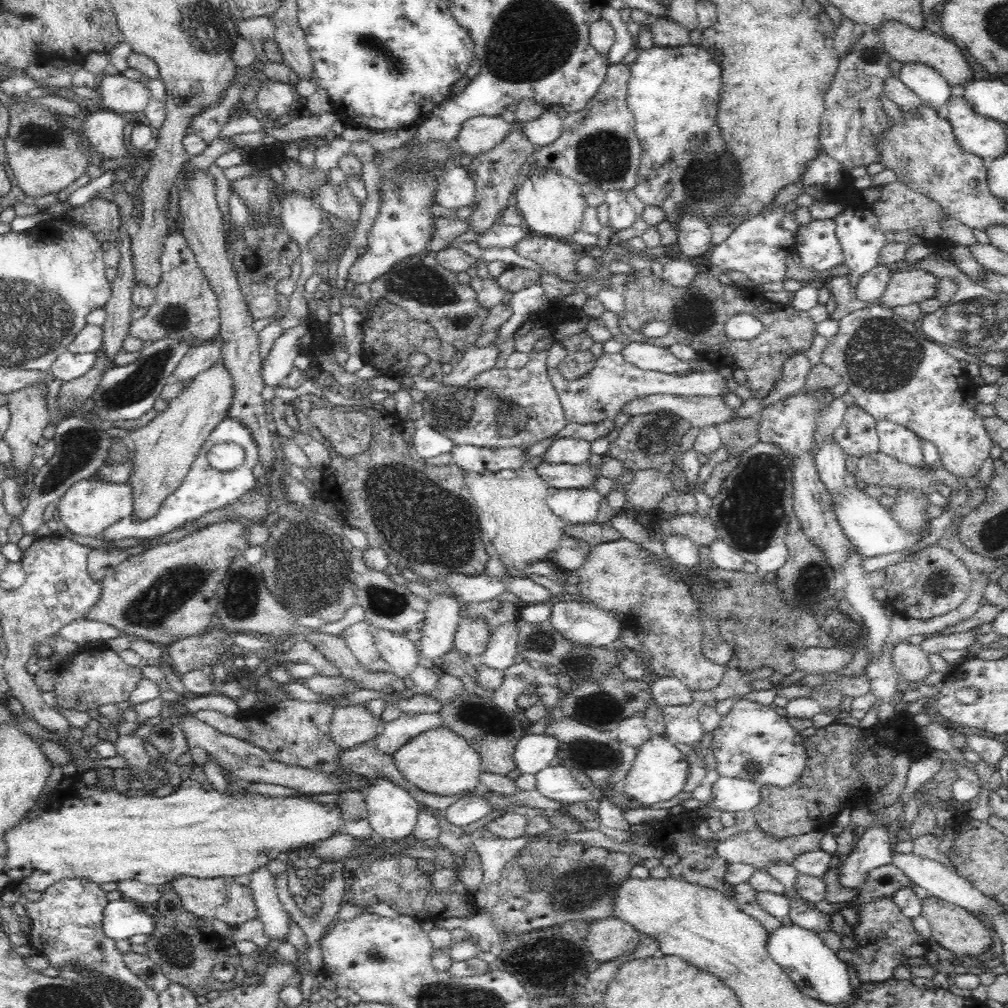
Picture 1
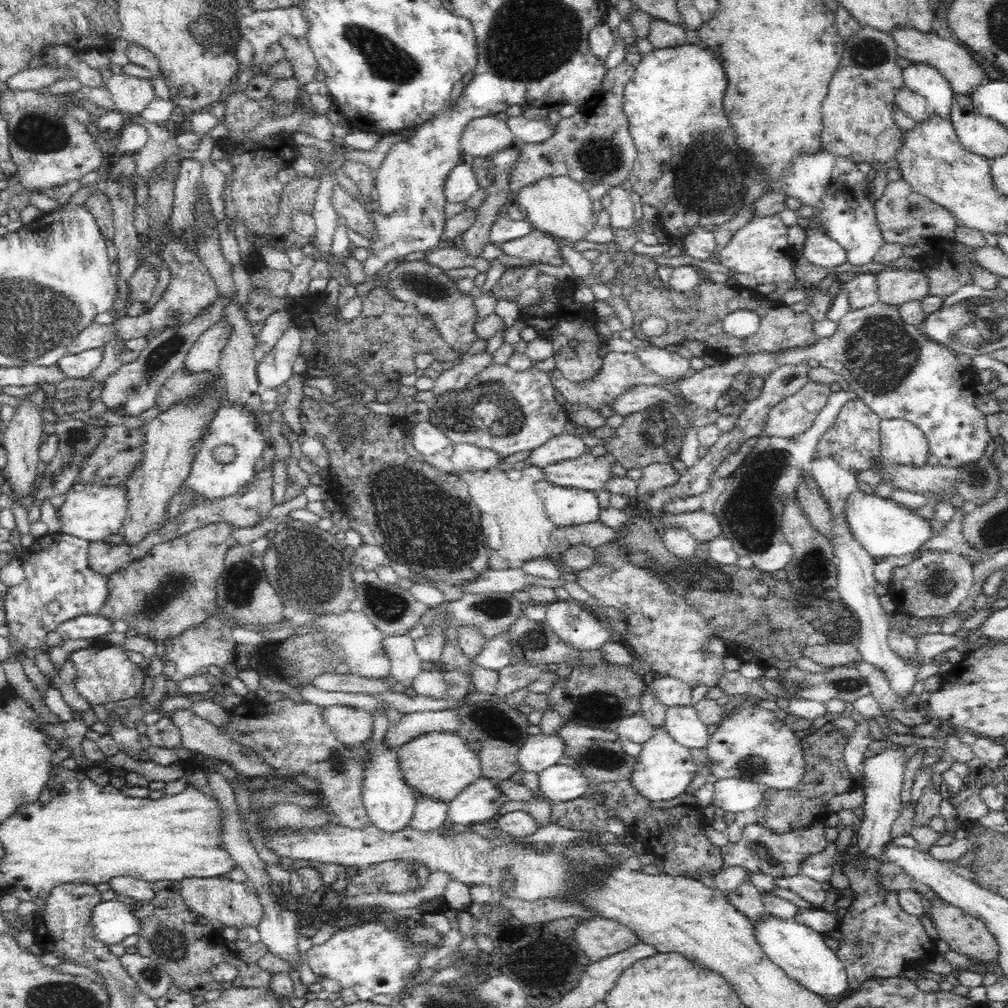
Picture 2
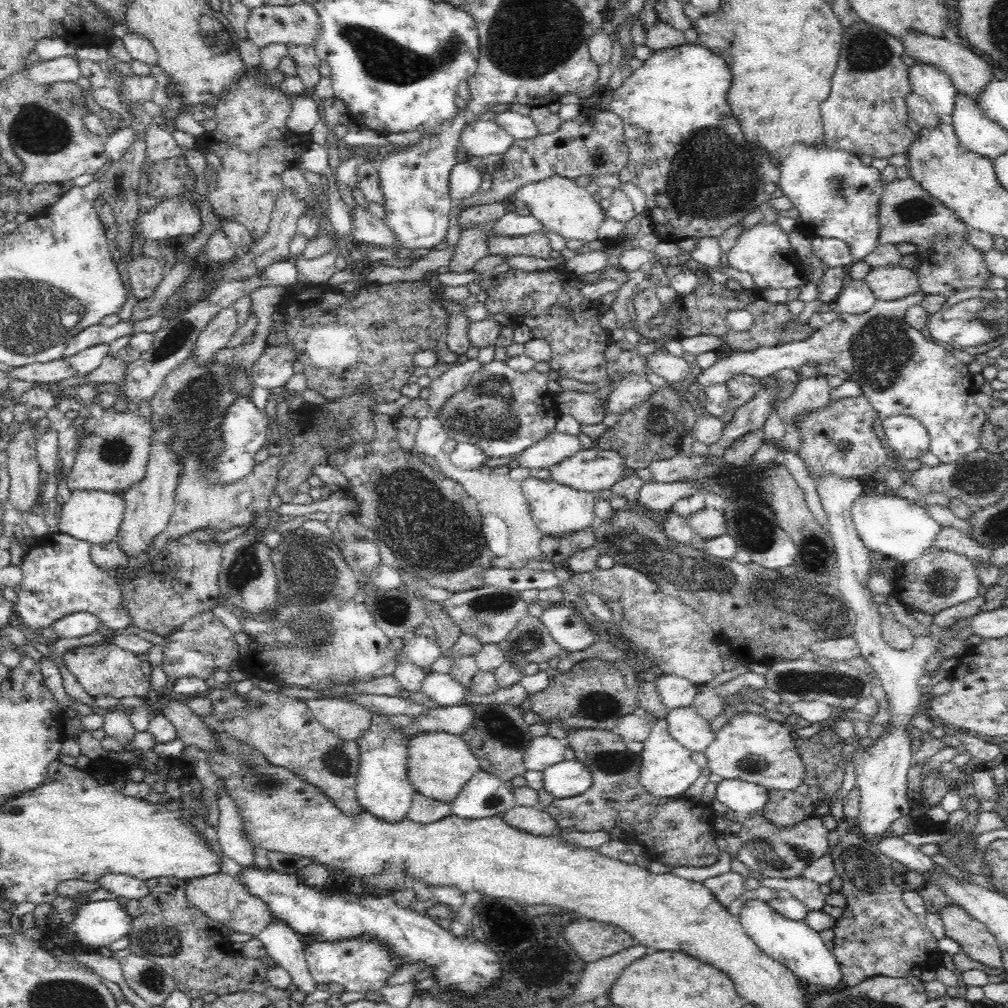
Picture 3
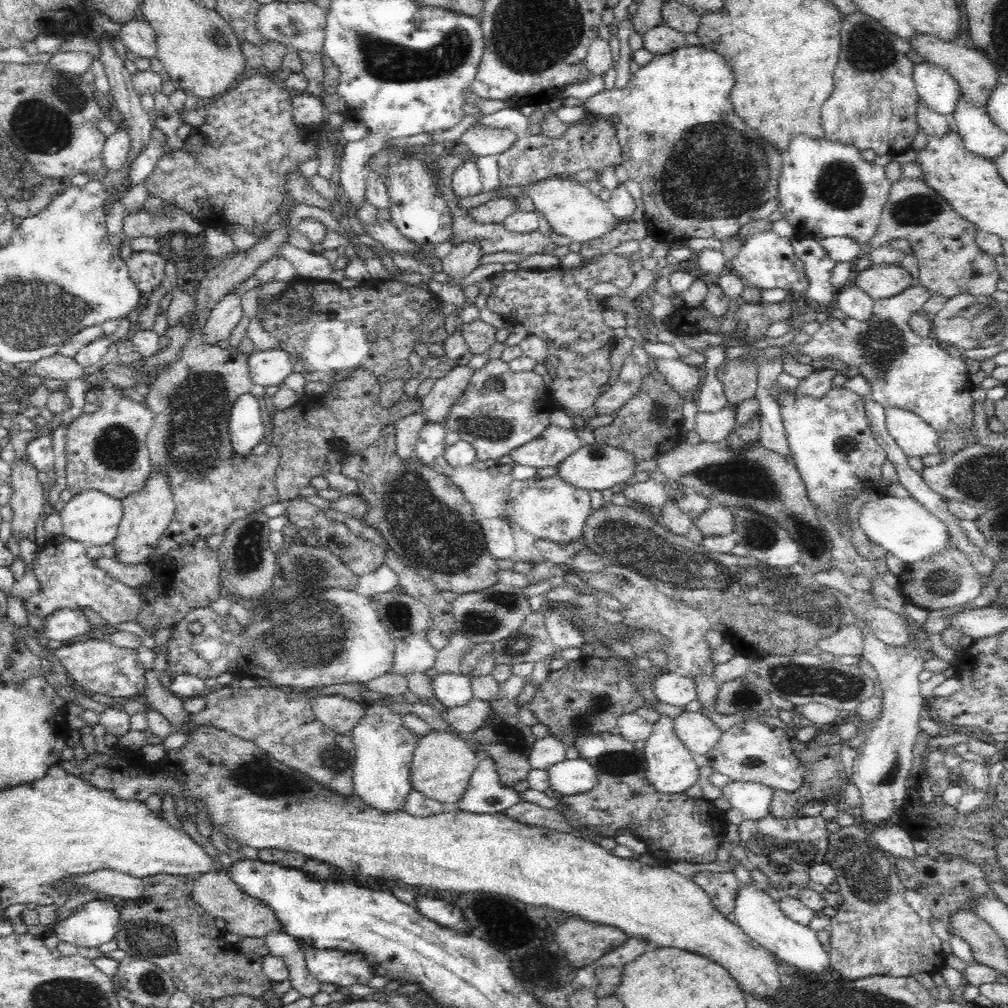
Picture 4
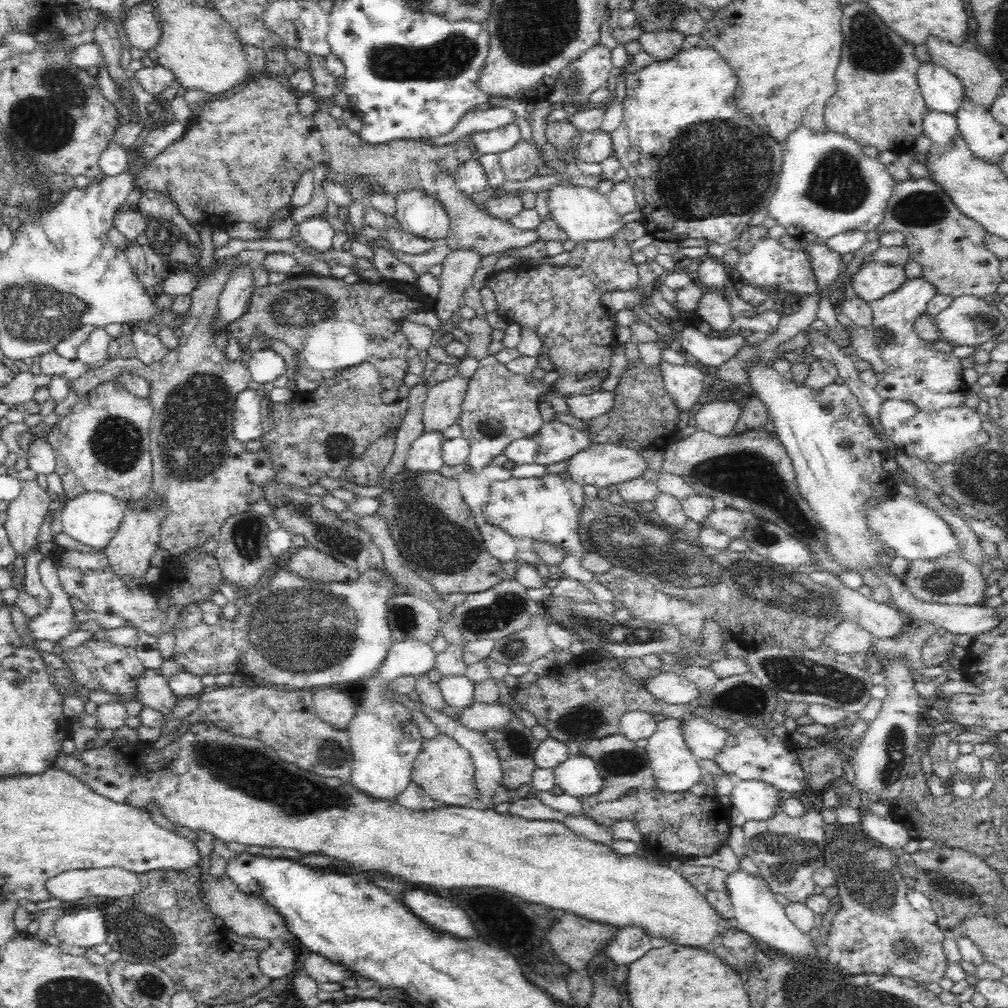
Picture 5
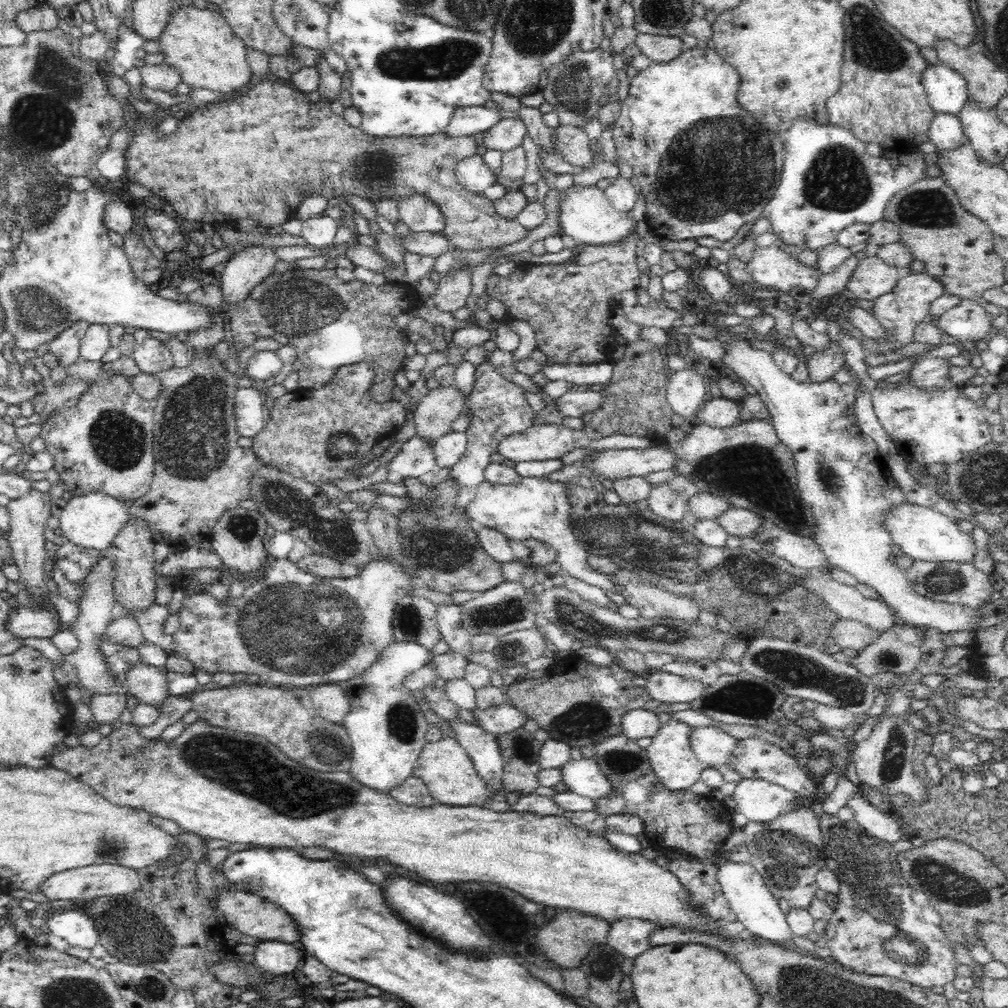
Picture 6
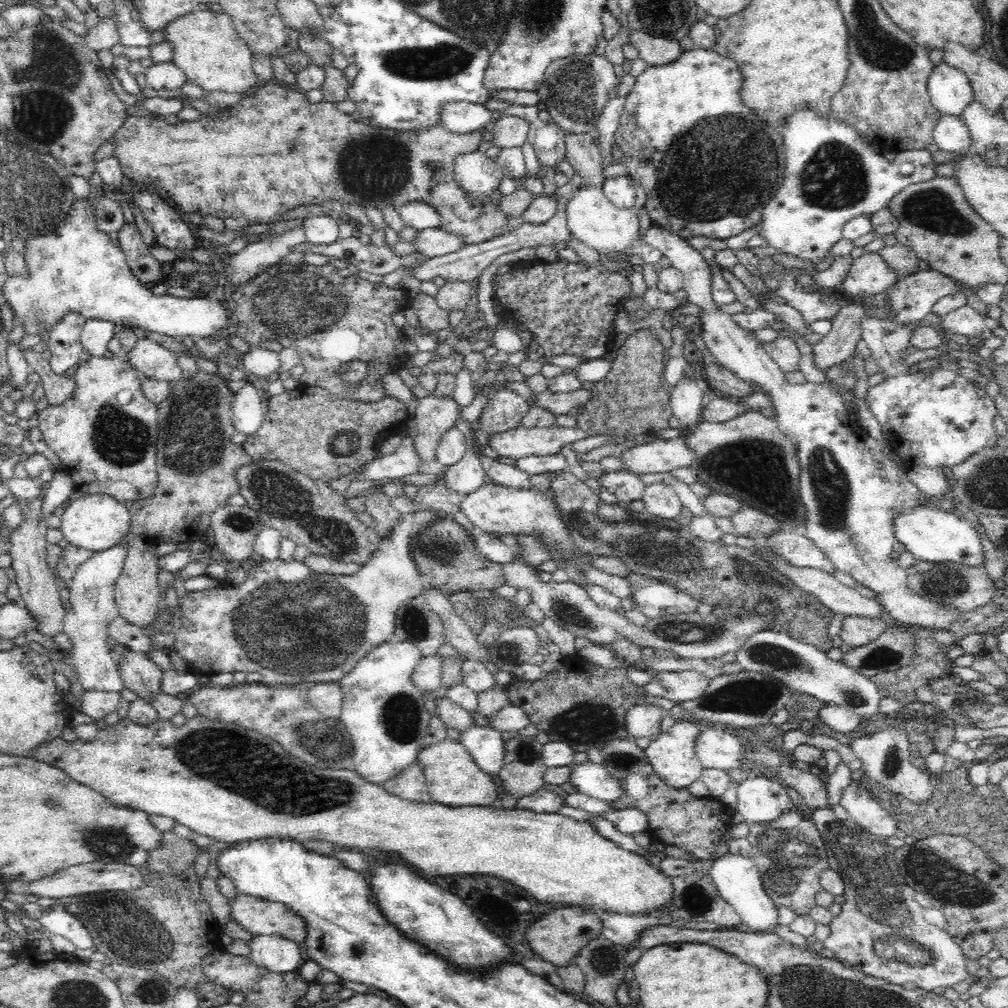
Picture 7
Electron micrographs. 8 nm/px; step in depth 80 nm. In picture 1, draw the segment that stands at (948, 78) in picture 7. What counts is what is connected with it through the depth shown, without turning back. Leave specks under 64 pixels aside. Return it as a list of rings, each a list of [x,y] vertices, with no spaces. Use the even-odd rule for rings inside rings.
[[[904,63],[898,78],[920,102],[943,113],[946,102],[952,98],[951,86],[947,80],[927,64]]]

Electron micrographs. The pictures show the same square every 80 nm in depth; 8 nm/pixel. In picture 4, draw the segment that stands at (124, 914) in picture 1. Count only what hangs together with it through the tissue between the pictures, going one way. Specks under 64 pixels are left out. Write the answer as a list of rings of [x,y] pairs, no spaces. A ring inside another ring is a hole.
[[[92,900],[75,909],[68,918],[55,923],[52,934],[77,947],[98,948],[118,936],[120,916],[116,904]]]

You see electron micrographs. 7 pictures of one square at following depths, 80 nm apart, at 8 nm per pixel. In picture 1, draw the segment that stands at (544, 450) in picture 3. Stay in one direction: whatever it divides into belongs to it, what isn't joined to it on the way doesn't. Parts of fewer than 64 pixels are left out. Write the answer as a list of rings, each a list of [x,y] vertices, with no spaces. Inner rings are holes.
[[[558,438],[542,455],[543,462],[552,464],[580,464],[588,461],[591,443],[576,438]]]

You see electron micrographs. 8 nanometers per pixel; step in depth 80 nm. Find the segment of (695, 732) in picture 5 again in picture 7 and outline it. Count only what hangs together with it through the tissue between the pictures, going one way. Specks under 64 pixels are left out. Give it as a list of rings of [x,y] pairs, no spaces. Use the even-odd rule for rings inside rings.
[[[703,725],[695,751],[703,768],[732,770],[742,764],[741,736],[719,725]]]

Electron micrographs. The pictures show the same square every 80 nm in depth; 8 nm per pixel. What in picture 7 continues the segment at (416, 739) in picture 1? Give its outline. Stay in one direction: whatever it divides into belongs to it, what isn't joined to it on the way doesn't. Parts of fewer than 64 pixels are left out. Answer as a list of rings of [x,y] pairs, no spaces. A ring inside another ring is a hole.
[[[442,740],[422,747],[417,759],[417,766],[421,767],[428,794],[434,803],[448,806],[492,807],[497,802],[498,790],[494,780],[480,771],[474,757],[459,740]]]

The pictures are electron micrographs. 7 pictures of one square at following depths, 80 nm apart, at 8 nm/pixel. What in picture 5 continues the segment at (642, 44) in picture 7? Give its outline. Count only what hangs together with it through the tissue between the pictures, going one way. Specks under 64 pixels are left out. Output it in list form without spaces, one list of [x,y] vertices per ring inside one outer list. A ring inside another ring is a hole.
[[[670,29],[656,30],[653,32],[643,32],[638,41],[641,50],[651,54],[655,60],[665,60],[674,56],[680,49],[687,47],[684,42],[685,36]]]

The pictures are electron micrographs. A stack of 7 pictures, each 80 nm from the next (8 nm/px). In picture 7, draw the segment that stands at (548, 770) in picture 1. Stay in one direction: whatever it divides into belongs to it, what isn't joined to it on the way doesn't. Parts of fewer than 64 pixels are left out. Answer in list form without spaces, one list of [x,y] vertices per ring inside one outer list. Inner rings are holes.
[[[592,761],[572,764],[569,766],[568,781],[578,789],[578,793],[586,794],[598,800],[608,802],[608,800],[616,800],[617,797],[620,797],[620,783],[612,778],[612,774],[609,774],[602,764],[592,763]]]

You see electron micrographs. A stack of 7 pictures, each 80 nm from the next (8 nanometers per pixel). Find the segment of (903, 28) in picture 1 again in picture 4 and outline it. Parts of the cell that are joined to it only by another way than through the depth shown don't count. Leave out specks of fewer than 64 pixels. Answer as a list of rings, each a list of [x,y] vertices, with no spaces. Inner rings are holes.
[[[916,34],[908,40],[908,43],[910,43],[910,48],[916,50],[923,57],[924,62],[936,64],[936,66],[946,69],[960,85],[961,96],[977,107],[986,105],[993,88],[996,88],[996,84],[1002,80],[1002,78],[998,78],[996,68],[992,66],[992,62],[987,56],[984,56],[982,51],[958,46],[952,41],[944,41],[932,35]]]

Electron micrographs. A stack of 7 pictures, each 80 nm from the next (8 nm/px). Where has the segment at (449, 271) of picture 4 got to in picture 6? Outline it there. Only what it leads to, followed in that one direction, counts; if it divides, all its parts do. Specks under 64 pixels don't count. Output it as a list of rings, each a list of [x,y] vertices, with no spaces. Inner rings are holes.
[[[454,268],[442,274],[437,291],[432,296],[438,310],[454,312],[465,306],[471,290],[471,271],[467,268]]]

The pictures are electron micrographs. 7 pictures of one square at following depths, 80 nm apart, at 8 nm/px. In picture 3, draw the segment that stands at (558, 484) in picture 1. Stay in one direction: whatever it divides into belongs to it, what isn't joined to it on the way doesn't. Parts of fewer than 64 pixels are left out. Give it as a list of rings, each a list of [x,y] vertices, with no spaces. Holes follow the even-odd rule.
[[[592,447],[548,469],[551,478],[563,486],[594,493],[610,489],[614,482],[624,478],[626,467],[619,452]]]

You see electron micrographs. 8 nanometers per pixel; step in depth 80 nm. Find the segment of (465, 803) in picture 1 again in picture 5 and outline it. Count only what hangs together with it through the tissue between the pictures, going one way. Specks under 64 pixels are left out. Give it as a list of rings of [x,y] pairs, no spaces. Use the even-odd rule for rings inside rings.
[[[419,704],[418,708],[438,727],[438,731],[451,736],[471,753],[471,757],[474,760],[473,765],[475,766],[474,783],[476,783],[476,800],[470,802],[470,804],[466,804],[466,806],[486,810],[494,808],[494,806],[502,802],[512,804],[514,802],[510,794],[512,790],[503,785],[500,757],[498,757],[498,753],[496,753],[496,749],[494,749],[494,745],[488,740],[488,737],[483,732],[476,729],[472,730],[464,726],[460,721],[452,719],[452,717],[439,710],[434,710],[434,708],[422,704]]]

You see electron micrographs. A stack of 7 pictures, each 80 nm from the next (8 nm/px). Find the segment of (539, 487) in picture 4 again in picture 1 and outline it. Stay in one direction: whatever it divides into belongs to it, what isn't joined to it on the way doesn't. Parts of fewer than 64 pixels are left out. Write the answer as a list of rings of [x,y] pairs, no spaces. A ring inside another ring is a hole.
[[[548,487],[546,505],[552,515],[565,524],[596,523],[600,501],[604,496],[591,488],[558,489]]]

